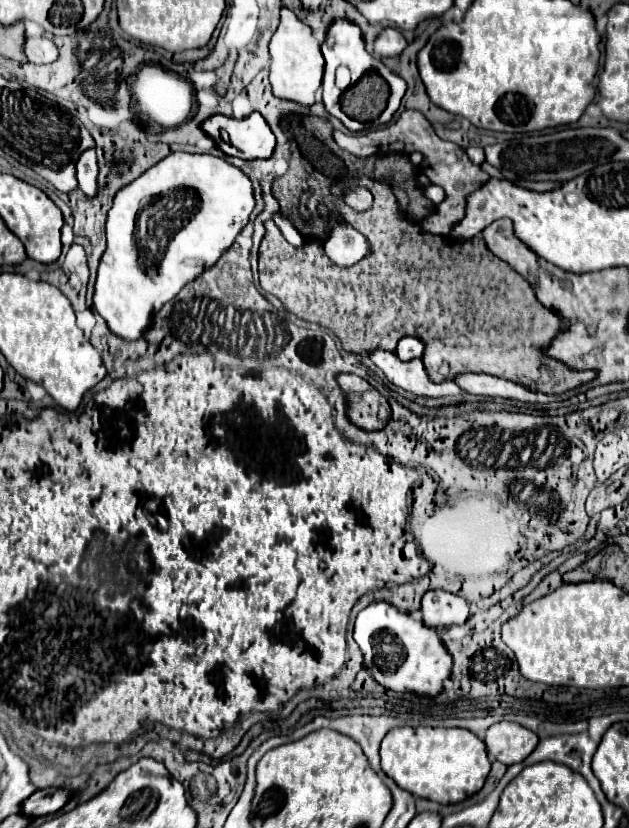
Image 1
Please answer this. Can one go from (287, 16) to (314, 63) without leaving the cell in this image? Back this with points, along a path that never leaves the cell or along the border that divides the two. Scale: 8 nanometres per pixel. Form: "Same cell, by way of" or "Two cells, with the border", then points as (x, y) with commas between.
Same cell, by way of (295, 40)

